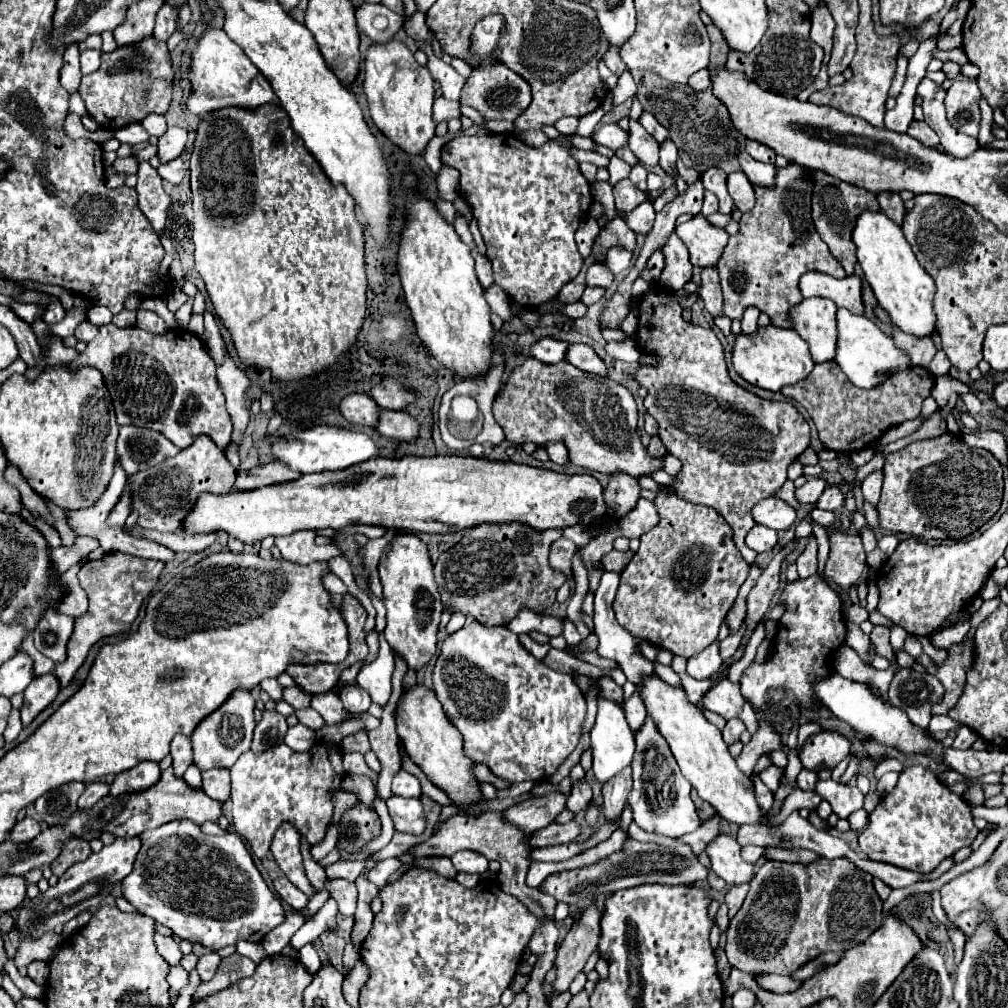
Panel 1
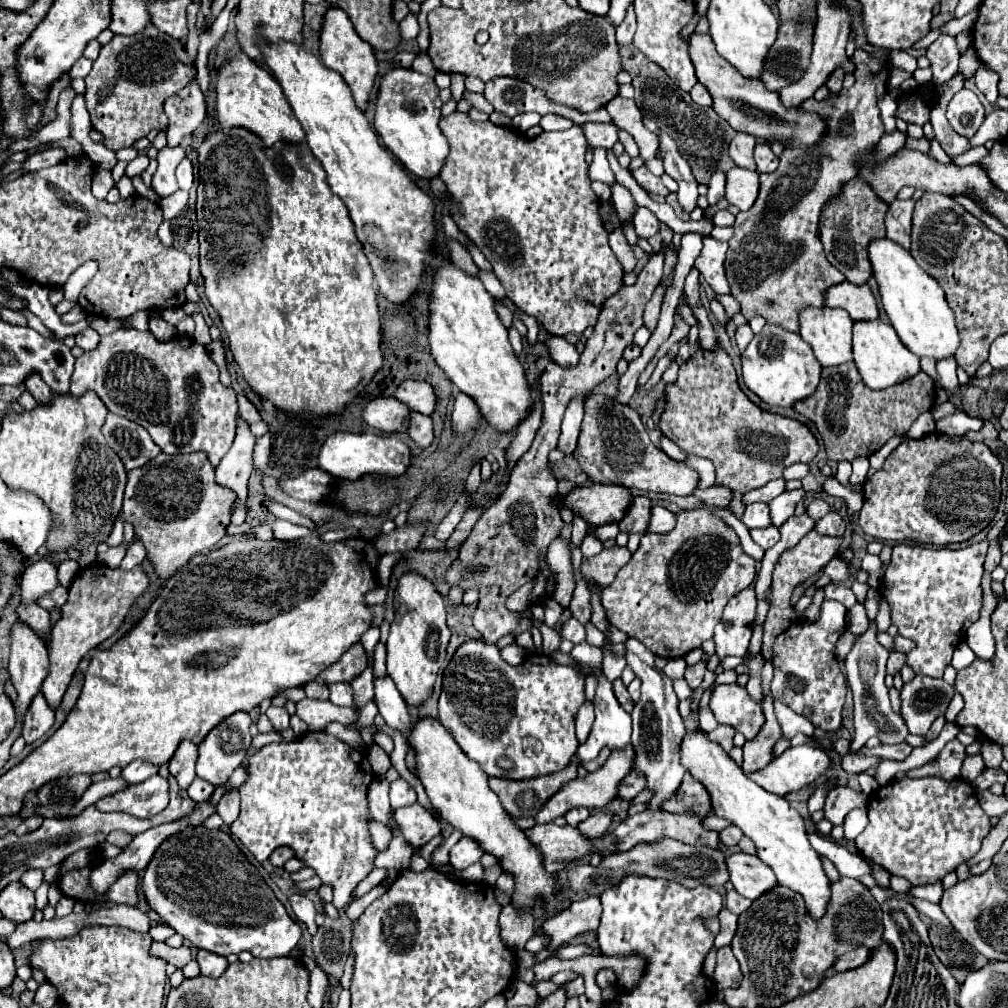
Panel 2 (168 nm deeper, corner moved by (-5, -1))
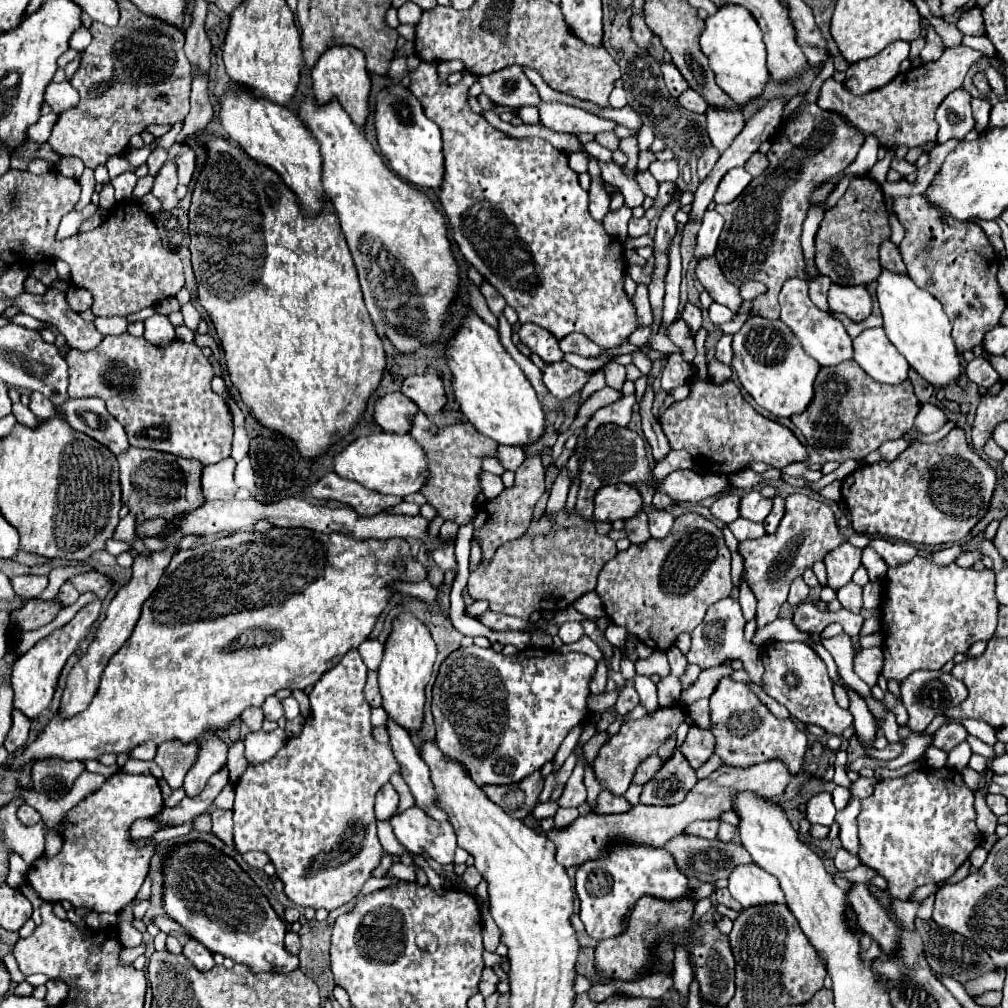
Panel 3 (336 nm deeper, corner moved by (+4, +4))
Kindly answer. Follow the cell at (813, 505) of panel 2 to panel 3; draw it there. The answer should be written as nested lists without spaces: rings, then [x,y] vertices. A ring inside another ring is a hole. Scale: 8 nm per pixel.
[[[791,494],[785,498],[785,514],[773,534],[765,534],[759,540],[739,542],[737,552],[745,564],[743,578],[757,598],[757,626],[777,620],[779,608],[787,600],[791,582],[843,542],[847,542],[847,538],[837,530],[833,510],[807,494]]]

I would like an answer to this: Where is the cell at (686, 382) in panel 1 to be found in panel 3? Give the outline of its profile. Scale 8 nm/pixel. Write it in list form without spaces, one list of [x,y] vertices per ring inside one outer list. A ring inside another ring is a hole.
[[[693,380],[691,394],[675,402],[659,416],[659,424],[671,442],[673,450],[687,450],[703,472],[733,474],[747,462],[765,462],[773,468],[783,468],[791,462],[805,462],[809,458],[805,446],[793,432],[773,420],[763,418],[749,406],[733,382],[713,384]]]

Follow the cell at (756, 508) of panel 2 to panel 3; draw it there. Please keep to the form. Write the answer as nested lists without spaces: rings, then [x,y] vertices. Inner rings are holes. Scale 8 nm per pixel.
[[[723,494],[721,498],[717,498],[709,506],[709,512],[721,524],[729,524],[729,522],[733,522],[733,520],[739,518],[739,514],[737,514],[737,502],[739,502],[737,494]]]

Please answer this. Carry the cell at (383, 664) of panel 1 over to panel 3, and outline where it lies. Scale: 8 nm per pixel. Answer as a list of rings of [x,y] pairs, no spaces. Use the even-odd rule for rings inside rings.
[[[387,720],[387,728],[391,734],[391,746],[393,754],[401,766],[401,774],[411,788],[411,794],[415,798],[415,806],[419,806],[425,814],[429,814],[433,820],[445,822],[447,814],[439,808],[433,782],[429,778],[429,768],[419,756],[417,748],[411,742],[411,736],[401,730],[401,726],[393,726],[393,722]]]

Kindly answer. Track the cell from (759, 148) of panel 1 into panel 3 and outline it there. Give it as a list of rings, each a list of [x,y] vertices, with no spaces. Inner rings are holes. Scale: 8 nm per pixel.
[[[755,152],[755,154],[751,154],[751,158],[747,160],[745,170],[747,170],[753,178],[757,178],[757,176],[761,176],[761,174],[765,172],[765,168],[767,168],[767,166],[769,166],[767,156],[765,156],[765,154],[761,154],[761,152]]]

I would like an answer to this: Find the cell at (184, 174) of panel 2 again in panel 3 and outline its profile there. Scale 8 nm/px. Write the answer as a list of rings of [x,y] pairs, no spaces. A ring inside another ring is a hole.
[[[189,150],[189,152],[183,152],[181,156],[177,156],[177,174],[179,174],[179,184],[189,184],[191,182],[191,176],[195,172],[195,152]]]

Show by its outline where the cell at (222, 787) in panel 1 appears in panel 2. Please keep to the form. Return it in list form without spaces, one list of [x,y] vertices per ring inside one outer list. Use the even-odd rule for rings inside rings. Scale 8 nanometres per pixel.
[[[232,789],[222,795],[216,807],[216,813],[224,819],[226,825],[230,825],[238,817],[238,807],[240,807],[240,795],[238,795],[238,789]]]

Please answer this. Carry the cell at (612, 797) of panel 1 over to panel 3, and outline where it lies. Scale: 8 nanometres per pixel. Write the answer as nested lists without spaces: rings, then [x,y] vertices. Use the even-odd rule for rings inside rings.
[[[655,754],[655,756],[649,756],[645,762],[641,762],[641,766],[637,768],[637,772],[635,772],[635,776],[633,776],[633,784],[645,784],[645,782],[649,782],[655,774],[657,774],[657,770],[661,768],[661,758]]]

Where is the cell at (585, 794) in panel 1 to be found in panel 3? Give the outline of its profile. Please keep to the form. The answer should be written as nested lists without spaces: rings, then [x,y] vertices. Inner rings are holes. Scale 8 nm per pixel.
[[[559,808],[557,810],[557,814],[555,814],[555,826],[557,826],[557,830],[563,830],[563,828],[567,828],[575,818],[579,816],[579,812],[577,812],[577,808]]]

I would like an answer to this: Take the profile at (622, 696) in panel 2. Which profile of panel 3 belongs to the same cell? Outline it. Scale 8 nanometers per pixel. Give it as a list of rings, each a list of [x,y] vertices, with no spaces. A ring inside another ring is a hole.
[[[627,684],[627,686],[621,690],[619,698],[617,698],[615,710],[617,710],[621,716],[627,716],[637,704],[639,704],[639,694],[637,694],[637,690],[635,690],[631,684]]]

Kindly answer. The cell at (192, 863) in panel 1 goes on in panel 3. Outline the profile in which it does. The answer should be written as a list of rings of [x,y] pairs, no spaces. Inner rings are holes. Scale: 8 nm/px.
[[[205,842],[177,846],[165,866],[165,912],[211,952],[247,966],[253,974],[289,974],[299,968],[299,958],[285,950],[285,924],[279,920],[263,892],[237,862]]]

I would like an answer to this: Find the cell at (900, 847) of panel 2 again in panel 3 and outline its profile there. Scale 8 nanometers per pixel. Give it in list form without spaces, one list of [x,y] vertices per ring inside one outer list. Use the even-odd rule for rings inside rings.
[[[923,768],[903,778],[889,778],[875,784],[875,792],[861,800],[859,822],[859,862],[887,880],[887,892],[899,900],[909,896],[923,884],[943,882],[969,858],[981,844],[983,834],[975,826],[975,794],[953,768]]]

